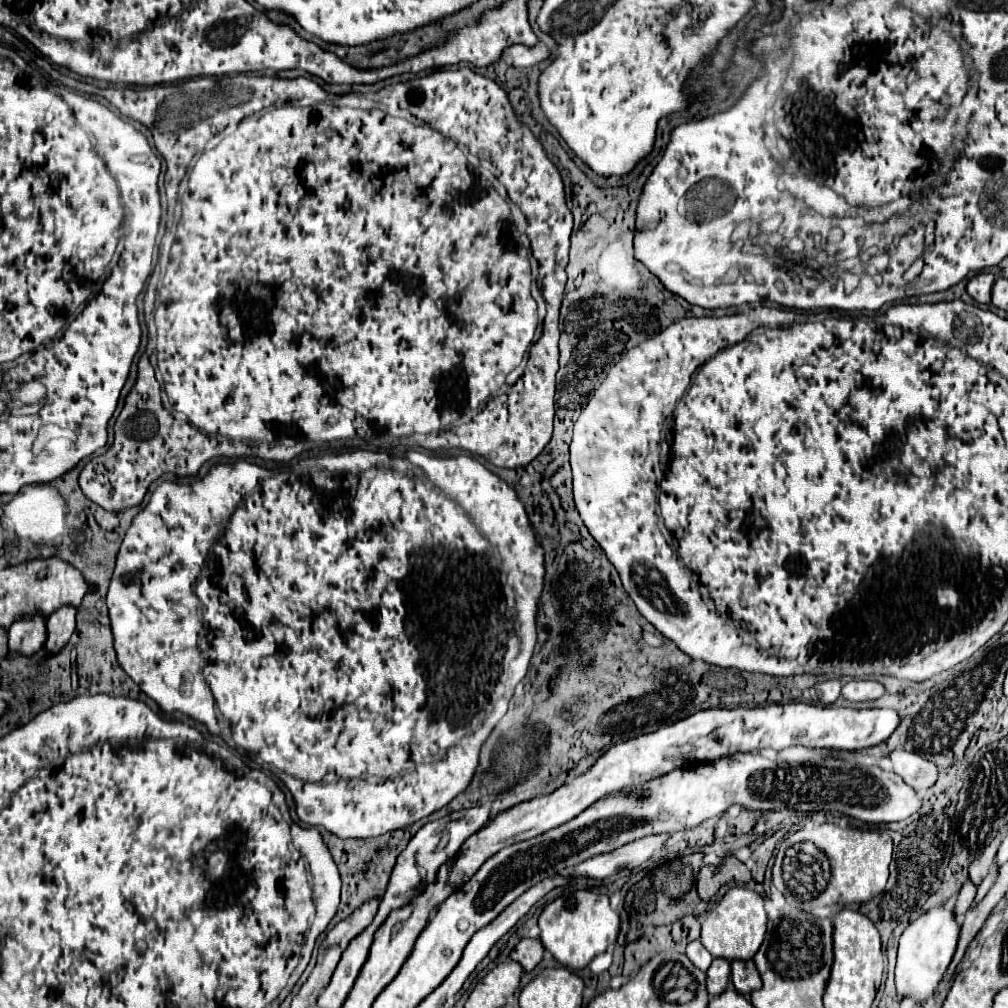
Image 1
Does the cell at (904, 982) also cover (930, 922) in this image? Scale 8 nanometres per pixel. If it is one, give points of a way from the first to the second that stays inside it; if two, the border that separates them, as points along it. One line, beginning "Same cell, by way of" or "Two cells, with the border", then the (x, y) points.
Same cell, by way of (923, 952)

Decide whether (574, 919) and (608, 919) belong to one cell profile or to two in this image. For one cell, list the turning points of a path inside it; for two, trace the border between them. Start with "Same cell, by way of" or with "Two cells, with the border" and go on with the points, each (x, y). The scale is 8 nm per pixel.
Same cell, by way of (580, 923)

